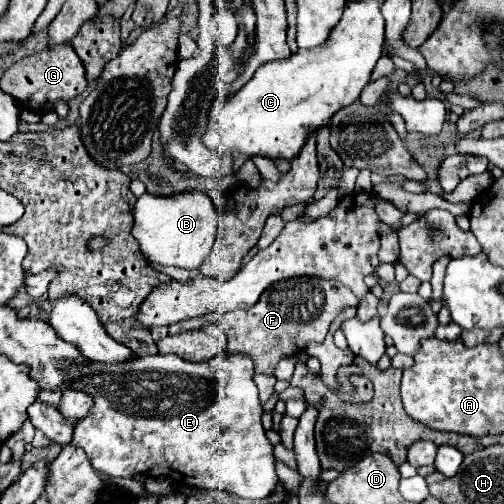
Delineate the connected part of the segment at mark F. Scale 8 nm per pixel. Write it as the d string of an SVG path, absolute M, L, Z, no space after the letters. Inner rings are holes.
M309 276L281 280L261 294L261 300L247 310L223 314L219 326L227 334L229 354L243 354L255 362L255 372L273 374L279 360L301 352L309 342L323 342L331 322L347 306L357 306L359 300L339 284Z

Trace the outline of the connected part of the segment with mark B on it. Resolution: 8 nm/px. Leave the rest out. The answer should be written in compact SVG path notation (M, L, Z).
M143 194L133 208L133 236L137 238L143 256L151 264L167 264L181 270L197 270L211 254L219 238L219 214L209 196L189 194L157 198Z

